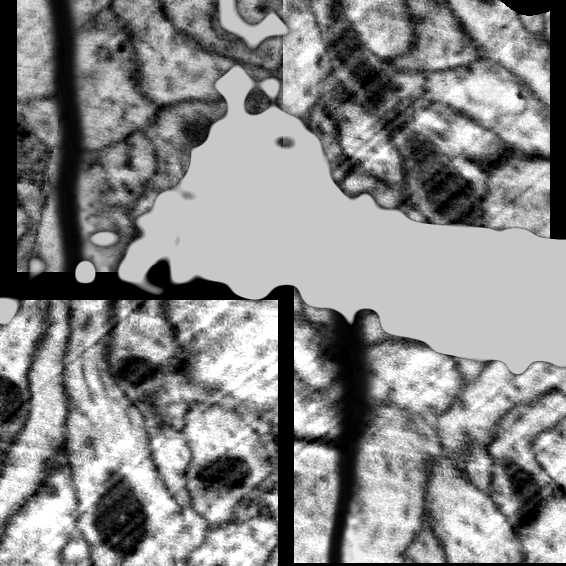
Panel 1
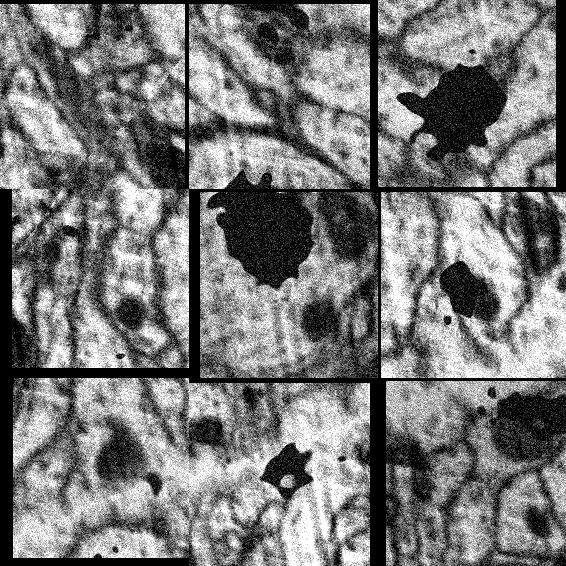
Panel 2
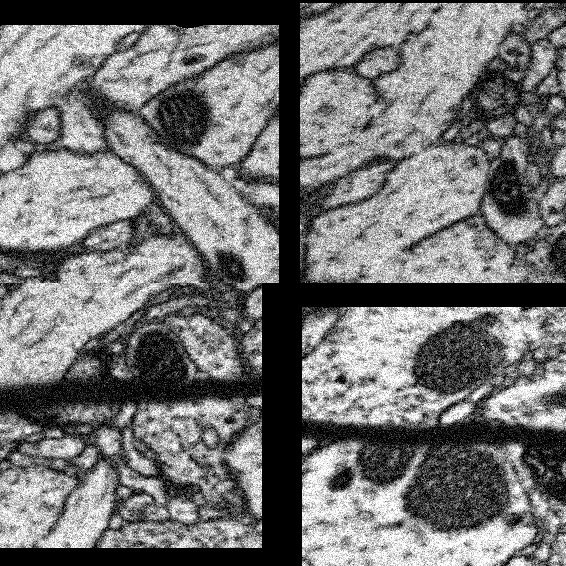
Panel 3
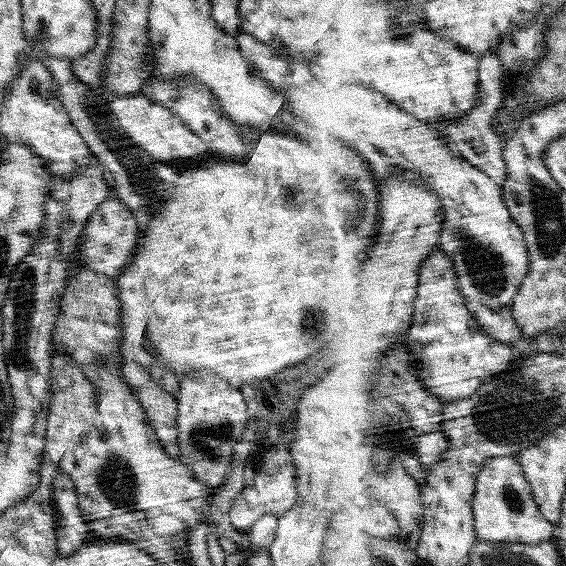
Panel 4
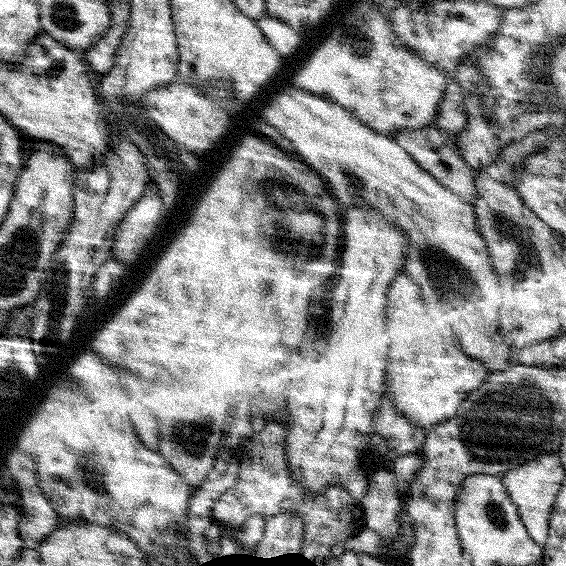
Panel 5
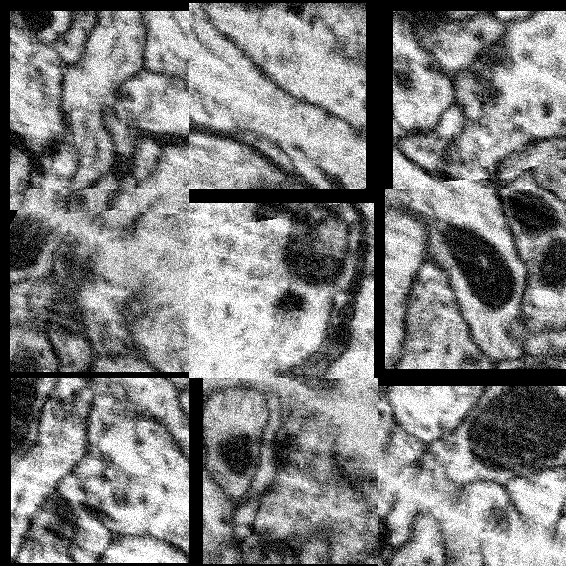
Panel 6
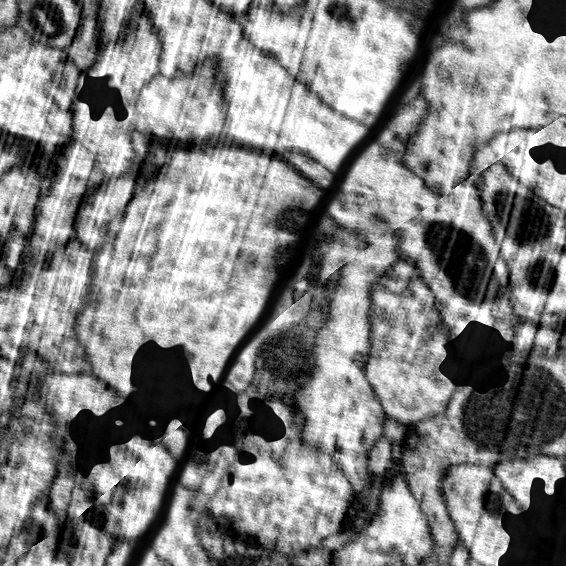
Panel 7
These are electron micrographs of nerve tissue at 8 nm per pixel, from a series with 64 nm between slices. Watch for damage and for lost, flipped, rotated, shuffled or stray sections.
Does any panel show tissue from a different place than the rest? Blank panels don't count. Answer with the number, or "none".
3

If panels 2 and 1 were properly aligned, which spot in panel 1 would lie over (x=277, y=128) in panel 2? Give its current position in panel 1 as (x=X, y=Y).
(x=327, y=436)

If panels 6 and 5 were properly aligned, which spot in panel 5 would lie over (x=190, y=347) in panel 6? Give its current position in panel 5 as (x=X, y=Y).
(x=137, y=322)

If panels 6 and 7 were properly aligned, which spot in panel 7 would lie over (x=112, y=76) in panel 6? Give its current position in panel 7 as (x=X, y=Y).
(x=129, y=84)

